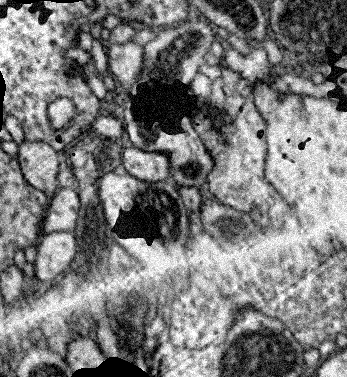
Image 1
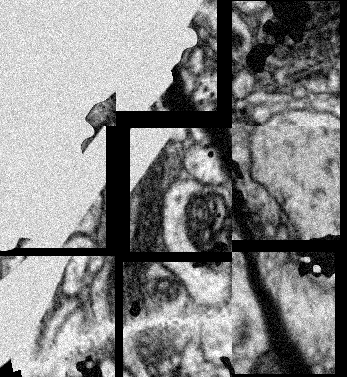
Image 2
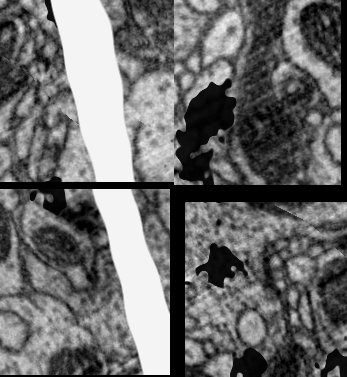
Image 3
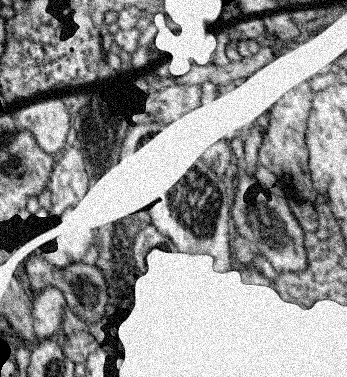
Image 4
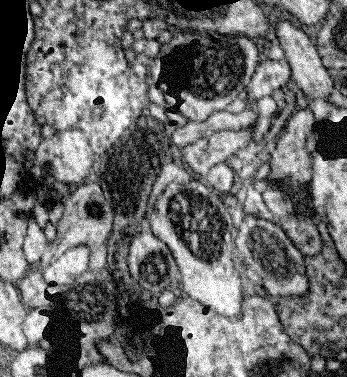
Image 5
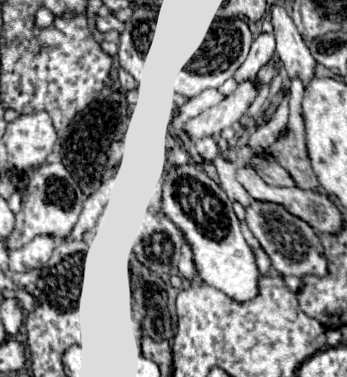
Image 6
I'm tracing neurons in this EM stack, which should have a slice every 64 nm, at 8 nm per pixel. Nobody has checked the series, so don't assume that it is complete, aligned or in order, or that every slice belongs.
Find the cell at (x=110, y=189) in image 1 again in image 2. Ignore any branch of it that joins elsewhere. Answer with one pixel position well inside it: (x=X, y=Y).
(x=201, y=229)

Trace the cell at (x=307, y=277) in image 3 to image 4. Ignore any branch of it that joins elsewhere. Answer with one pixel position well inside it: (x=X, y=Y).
(x=128, y=40)

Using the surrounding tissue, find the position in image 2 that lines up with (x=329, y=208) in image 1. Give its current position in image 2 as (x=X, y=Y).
(x=314, y=197)

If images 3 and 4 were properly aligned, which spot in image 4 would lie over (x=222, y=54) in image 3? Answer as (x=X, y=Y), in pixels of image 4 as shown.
(x=69, y=195)

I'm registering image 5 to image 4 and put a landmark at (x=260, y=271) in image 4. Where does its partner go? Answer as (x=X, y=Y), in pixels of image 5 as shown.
(x=258, y=291)

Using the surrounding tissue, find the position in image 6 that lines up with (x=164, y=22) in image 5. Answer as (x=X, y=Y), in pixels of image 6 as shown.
(x=129, y=0)

